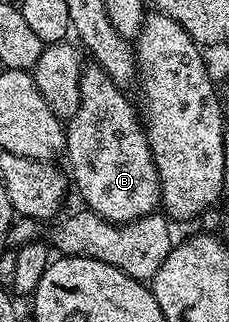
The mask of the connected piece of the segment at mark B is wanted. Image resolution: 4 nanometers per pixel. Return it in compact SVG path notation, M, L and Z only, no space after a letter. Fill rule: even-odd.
M85 65L81 69L79 81L79 107L67 121L65 128L64 158L69 158L68 174L72 186L81 194L81 199L88 210L99 217L116 224L127 224L154 214L161 202L161 182L155 169L155 161L151 157L149 142L139 118L138 108L128 99L126 92L103 73L96 65Z

